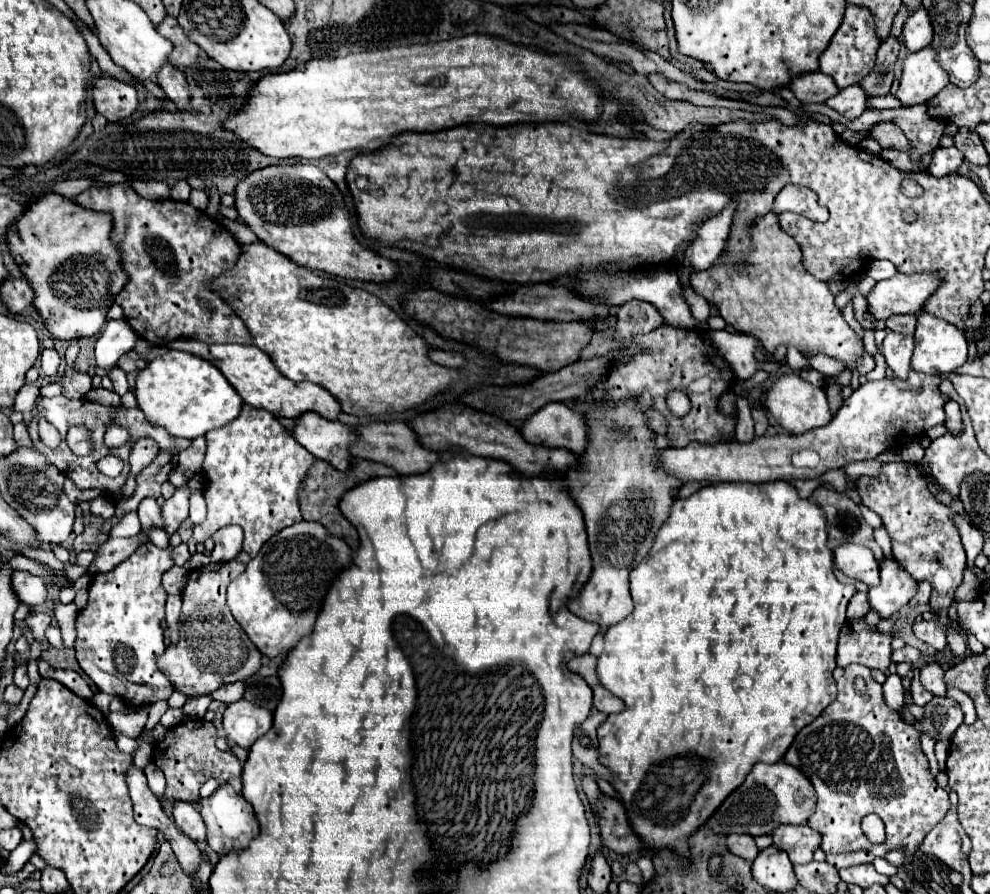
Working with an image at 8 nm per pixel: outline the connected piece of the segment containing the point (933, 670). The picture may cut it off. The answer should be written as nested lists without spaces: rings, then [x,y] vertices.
[[[929,663],[921,669],[921,683],[927,691],[933,695],[945,695],[945,683],[943,683],[943,667],[939,663]]]

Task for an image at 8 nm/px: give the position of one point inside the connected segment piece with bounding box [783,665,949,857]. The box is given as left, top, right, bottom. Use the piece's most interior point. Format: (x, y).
(861, 757)

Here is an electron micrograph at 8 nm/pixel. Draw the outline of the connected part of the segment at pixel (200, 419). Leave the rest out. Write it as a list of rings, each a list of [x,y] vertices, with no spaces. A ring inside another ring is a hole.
[[[167,349],[167,353],[149,361],[149,365],[139,371],[135,397],[139,409],[151,423],[165,427],[171,435],[187,439],[195,439],[211,429],[225,427],[237,419],[243,407],[237,391],[229,385],[225,375],[213,367],[213,363],[199,359],[193,353],[175,349]]]

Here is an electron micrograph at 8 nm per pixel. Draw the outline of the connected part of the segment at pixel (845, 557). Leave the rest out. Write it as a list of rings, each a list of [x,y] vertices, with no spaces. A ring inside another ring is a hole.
[[[839,545],[835,549],[837,569],[853,579],[859,579],[867,585],[879,583],[879,561],[873,557],[873,551],[861,545]]]

